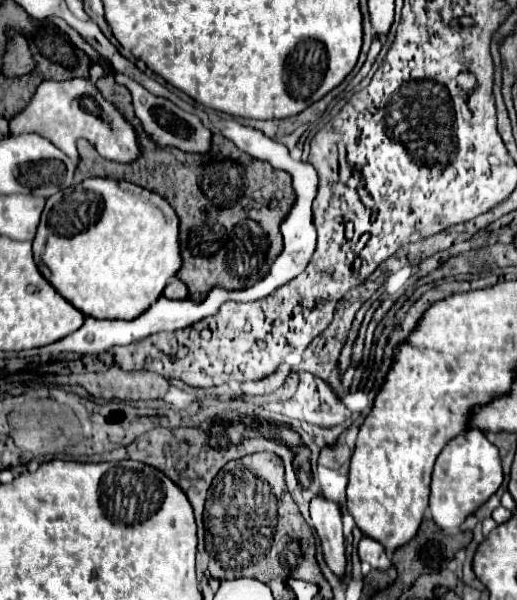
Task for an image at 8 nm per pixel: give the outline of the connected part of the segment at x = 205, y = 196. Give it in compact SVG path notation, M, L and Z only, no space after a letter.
M64 25L64 31L68 33L68 37L94 61L100 63L104 69L108 69L110 73L106 73L106 77L98 79L98 89L104 95L104 99L108 99L120 113L122 117L134 125L138 143L140 143L140 155L136 161L132 163L114 163L108 161L104 157L98 155L98 151L94 149L92 143L88 143L86 139L78 141L78 153L80 153L80 165L76 169L76 181L86 179L86 177L112 177L112 179L124 179L130 183L136 183L140 187L146 187L154 193L158 193L160 197L164 197L176 211L178 219L180 219L180 253L182 253L182 267L176 273L176 277L186 283L188 287L188 299L192 301L204 301L206 293L214 287L214 285L222 285L226 289L240 289L246 285L254 285L254 281L260 281L260 277L264 277L264 273L268 273L270 265L274 263L274 257L278 257L278 253L282 253L282 235L280 235L280 221L286 217L286 213L292 207L294 201L294 189L292 189L292 179L288 173L284 171L276 171L268 161L260 161L250 157L248 153L240 151L230 139L222 137L222 135L212 135L212 147L210 151L204 153L186 153L180 149L158 149L140 129L136 115L132 111L132 97L130 91L124 85L116 85L114 83L114 71L110 69L110 63L98 55L72 27Z

